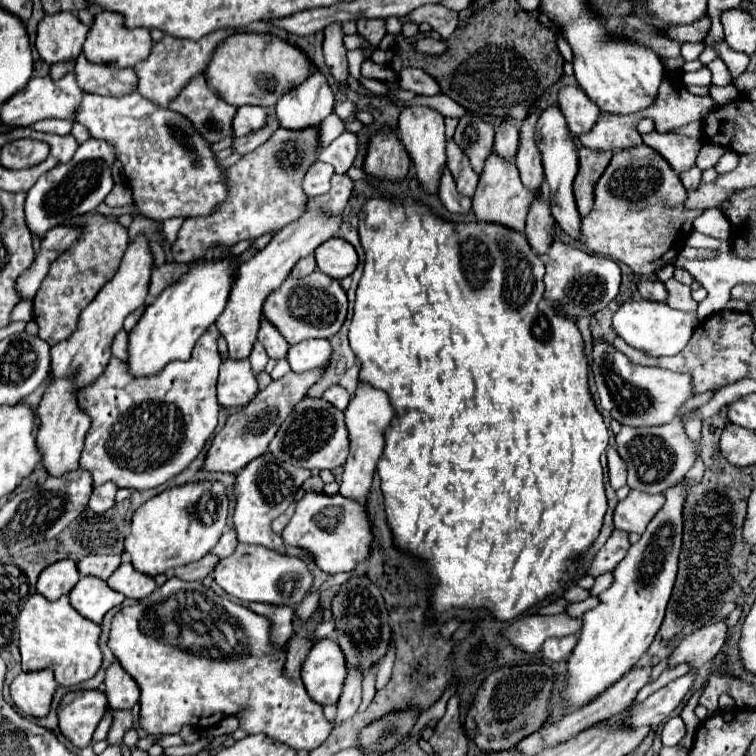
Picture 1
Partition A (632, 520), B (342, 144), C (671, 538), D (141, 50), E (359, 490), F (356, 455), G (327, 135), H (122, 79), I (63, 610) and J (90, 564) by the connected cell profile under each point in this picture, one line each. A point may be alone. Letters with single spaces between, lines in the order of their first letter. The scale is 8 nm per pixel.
A
B
C
D
E F
G
H
I
J

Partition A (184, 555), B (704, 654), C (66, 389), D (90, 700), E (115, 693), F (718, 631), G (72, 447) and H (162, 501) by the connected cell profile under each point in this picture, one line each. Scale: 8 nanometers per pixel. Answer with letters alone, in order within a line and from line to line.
A H
B F
C G
D
E

